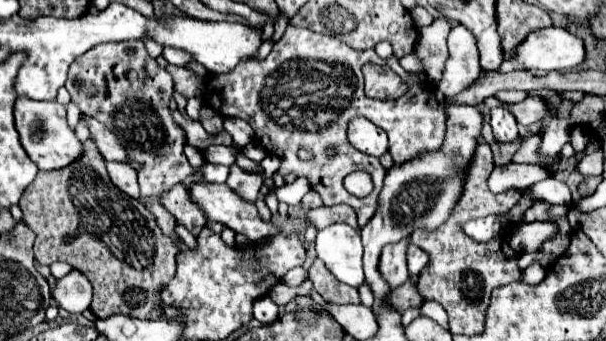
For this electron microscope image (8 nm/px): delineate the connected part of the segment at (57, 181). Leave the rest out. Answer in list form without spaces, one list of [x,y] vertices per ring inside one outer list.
[[[87,140],[83,144],[83,156],[79,156],[75,164],[51,172],[37,172],[37,178],[25,188],[21,196],[19,208],[23,210],[23,222],[31,226],[31,230],[37,234],[35,260],[47,266],[57,260],[67,262],[91,280],[93,286],[91,312],[97,318],[127,314],[147,320],[159,320],[163,316],[159,292],[175,276],[177,248],[173,246],[171,238],[159,230],[155,218],[139,200],[115,188],[105,170],[105,160],[95,148],[93,140]]]

